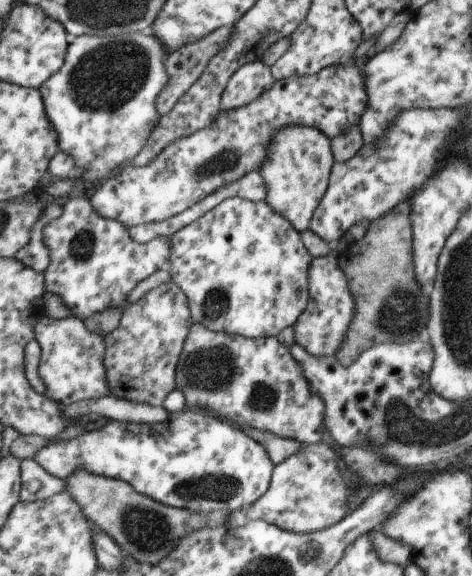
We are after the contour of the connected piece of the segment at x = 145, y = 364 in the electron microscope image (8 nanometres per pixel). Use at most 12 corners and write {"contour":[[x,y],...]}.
{"contour":[[174,282],[105,339],[108,396],[161,407],[192,323]]}

